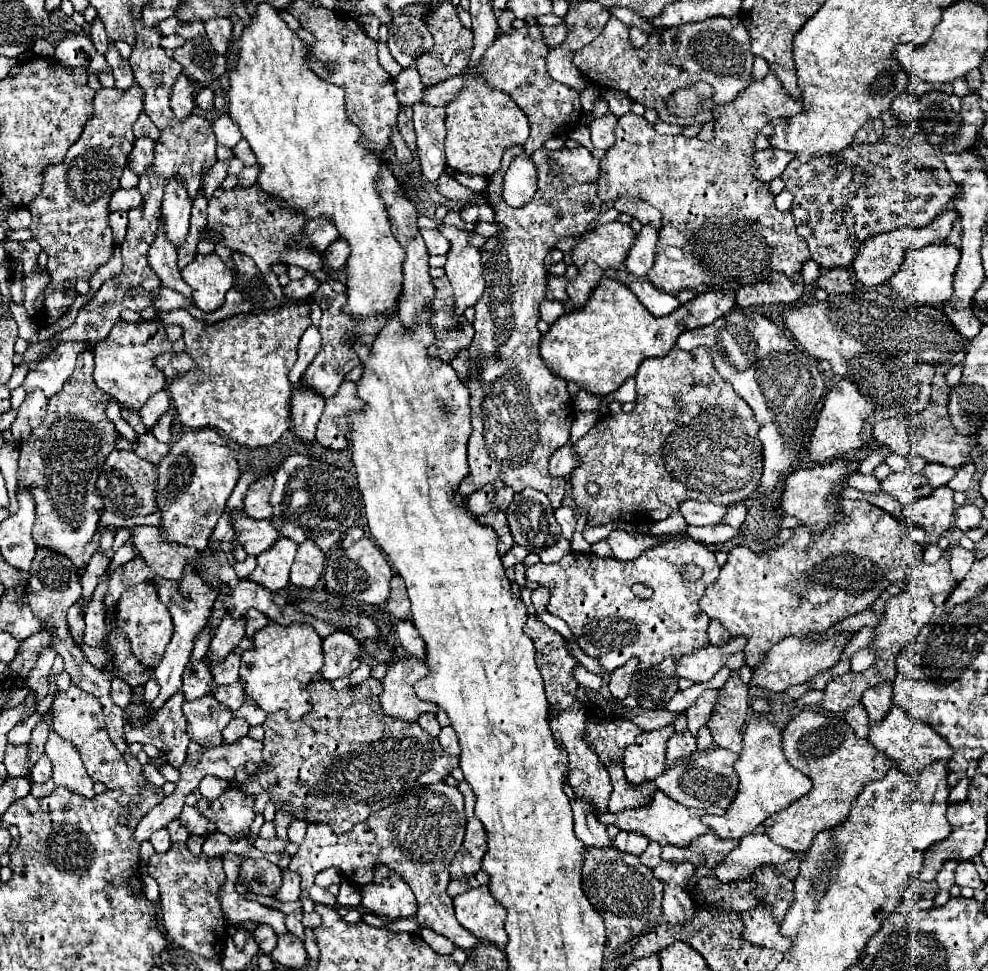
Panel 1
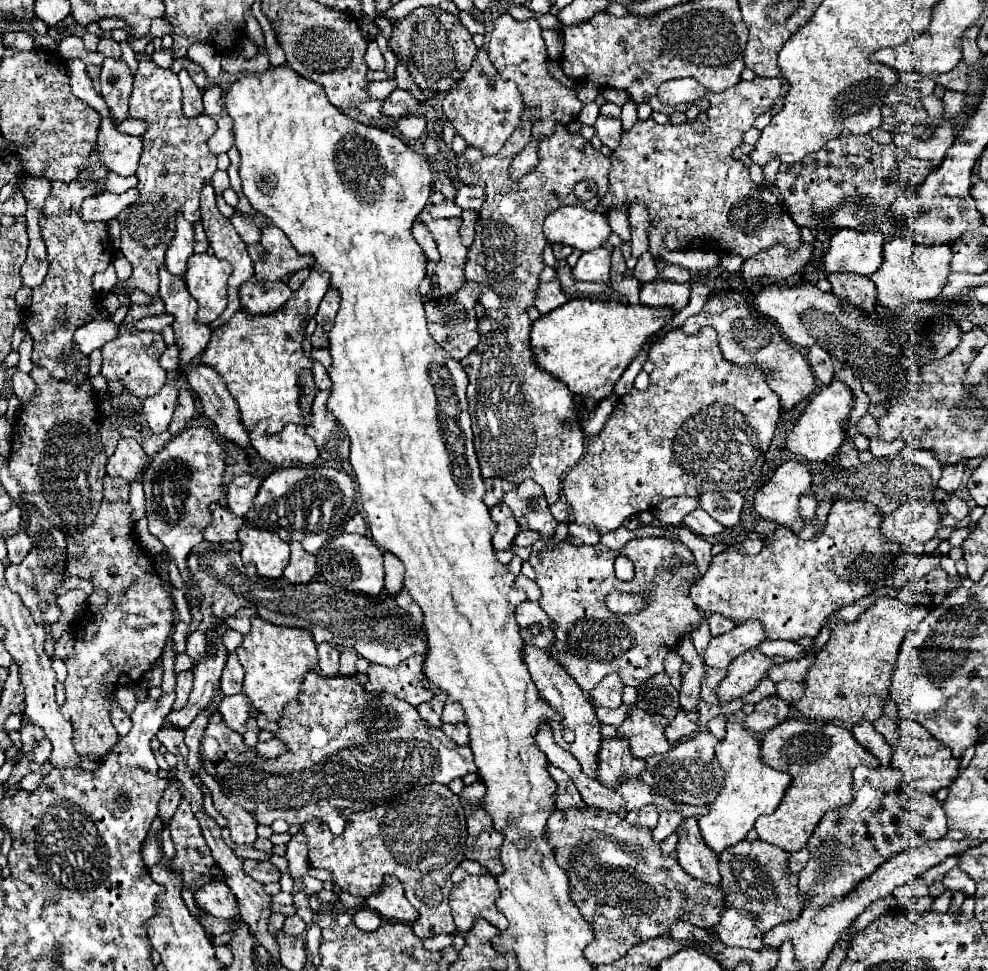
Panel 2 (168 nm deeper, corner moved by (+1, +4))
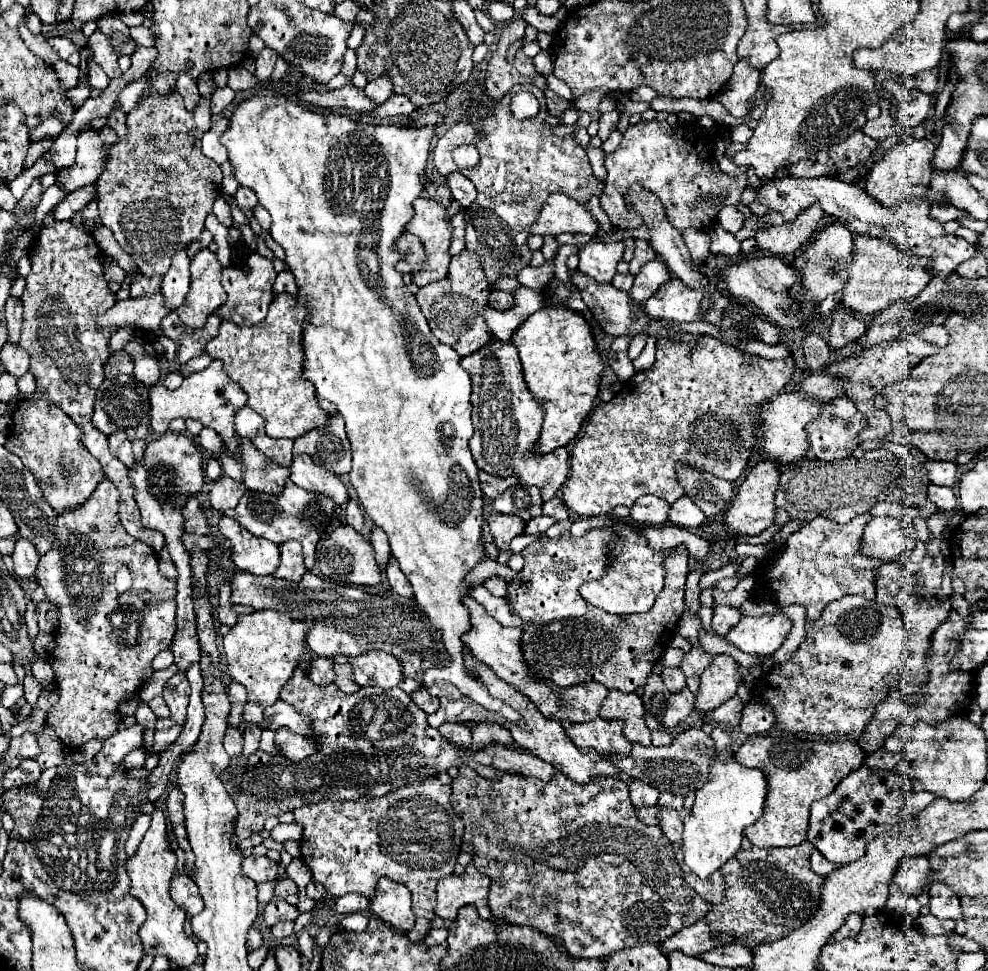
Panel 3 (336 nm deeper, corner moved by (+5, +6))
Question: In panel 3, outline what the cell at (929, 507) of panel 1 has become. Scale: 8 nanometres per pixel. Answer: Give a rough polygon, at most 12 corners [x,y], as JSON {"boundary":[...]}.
{"boundary":[[874,517],[862,535],[866,557],[890,561],[916,543],[898,519]]}

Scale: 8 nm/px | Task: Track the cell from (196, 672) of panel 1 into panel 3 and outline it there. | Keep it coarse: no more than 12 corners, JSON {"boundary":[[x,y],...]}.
{"boundary":[[174,675],[162,693],[170,719],[186,723],[190,683]]}

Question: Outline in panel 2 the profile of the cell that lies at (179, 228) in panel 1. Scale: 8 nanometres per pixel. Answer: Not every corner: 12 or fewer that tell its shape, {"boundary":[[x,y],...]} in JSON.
{"boundary":[[176,213],[166,269],[182,275],[194,247],[192,225]]}

